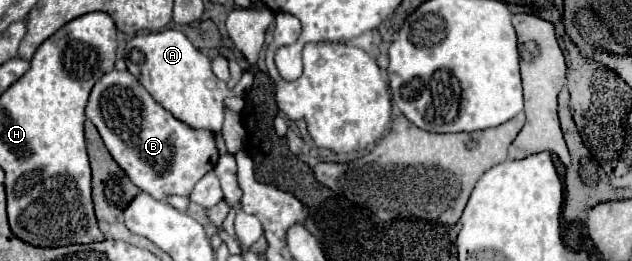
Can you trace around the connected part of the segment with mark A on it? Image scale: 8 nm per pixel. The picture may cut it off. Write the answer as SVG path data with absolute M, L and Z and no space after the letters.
M161 30L135 36L125 46L127 70L149 90L149 94L175 118L191 128L209 128L219 132L223 126L223 100L229 96L225 82L213 70L211 60L203 56L179 30Z

